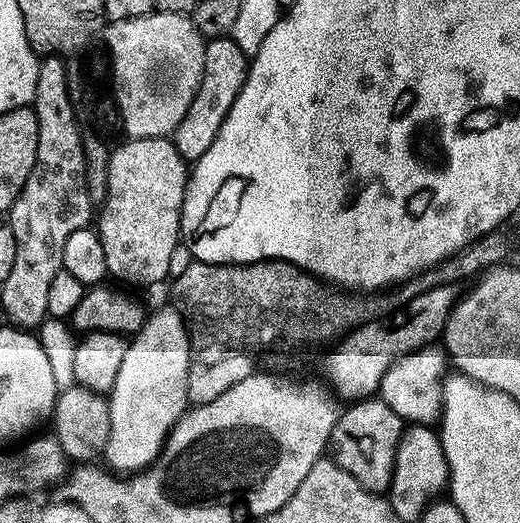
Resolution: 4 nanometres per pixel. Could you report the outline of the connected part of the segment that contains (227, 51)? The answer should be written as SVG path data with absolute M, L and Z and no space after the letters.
M229 35L215 37L205 42L205 58L201 64L201 79L179 127L171 135L177 154L186 163L195 163L215 143L215 135L219 135L219 127L223 127L223 119L227 119L227 111L231 111L231 103L239 95L249 70L250 58L239 49Z

